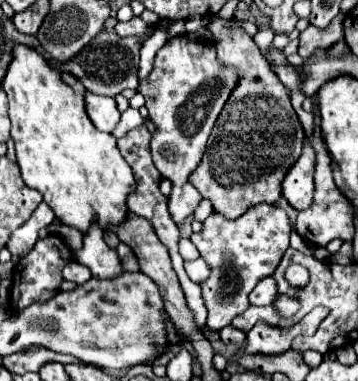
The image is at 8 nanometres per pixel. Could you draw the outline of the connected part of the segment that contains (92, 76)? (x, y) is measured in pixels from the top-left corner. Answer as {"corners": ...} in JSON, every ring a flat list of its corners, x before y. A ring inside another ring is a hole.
{"corners":[[103,29,99,35,95,35,95,39,87,47,83,47,83,51,79,51,79,55,75,55,75,59,71,59,71,63,55,63,53,59,47,59,47,61,57,71,75,75,85,85,87,91,115,97,123,89,137,89,139,85,139,77,137,77,139,49,141,45,135,43,135,39,121,39,119,35,115,35,115,31,109,33]]}

